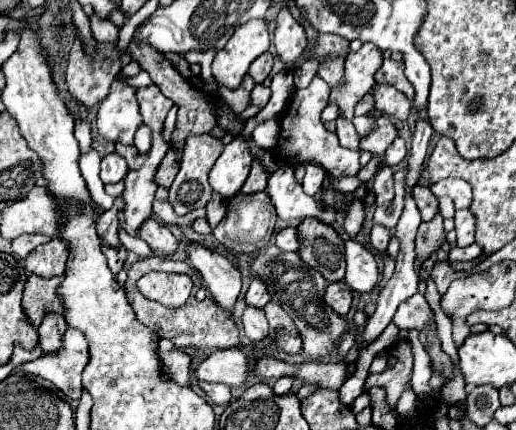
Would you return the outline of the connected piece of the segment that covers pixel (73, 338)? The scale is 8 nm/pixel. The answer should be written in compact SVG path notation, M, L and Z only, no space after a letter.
M67 327L63 335L63 345L59 351L43 353L39 359L23 363L21 369L27 375L35 375L51 381L69 399L79 399L83 393L81 371L89 361L89 347L81 331Z

